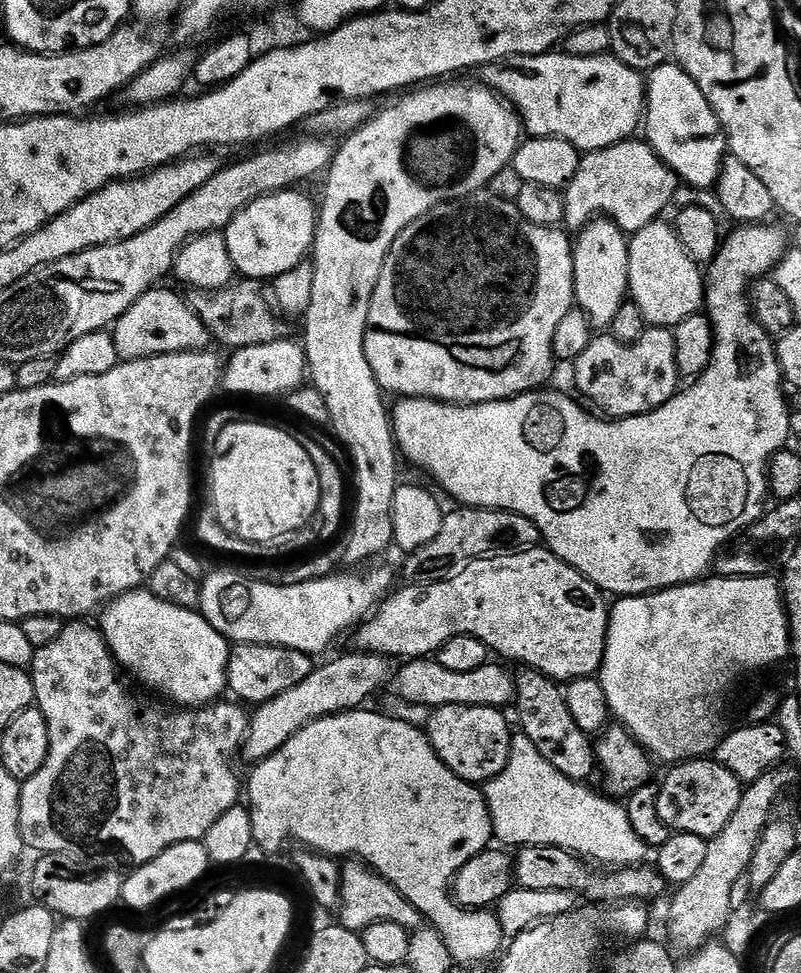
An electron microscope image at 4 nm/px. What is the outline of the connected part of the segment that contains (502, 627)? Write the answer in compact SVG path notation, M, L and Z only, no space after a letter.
M537 546L526 550L525 552L509 552L507 554L496 554L491 558L483 560L475 560L470 562L457 576L451 576L448 580L443 580L437 584L419 585L409 583L408 588L397 587L387 598L380 601L378 607L359 627L355 629L357 649L365 652L373 652L379 656L387 656L395 658L400 662L409 660L422 660L431 657L439 652L440 648L450 642L450 638L458 638L459 636L473 636L478 638L478 642L482 642L493 653L496 652L505 661L517 660L518 663L524 664L525 669L533 672L540 672L544 676L549 676L550 679L557 682L567 682L569 680L581 680L587 676L595 677L600 670L600 663L604 657L606 650L606 634L608 633L608 614L610 611L609 601L606 599L605 593L599 588L595 588L593 584L585 578L578 570L574 570L566 562L558 559L554 553L548 551L547 547Z

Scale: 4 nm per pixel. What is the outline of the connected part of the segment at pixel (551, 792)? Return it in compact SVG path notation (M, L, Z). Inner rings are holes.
M518 732L513 735L506 769L495 779L489 780L482 791L492 822L492 835L501 845L516 844L515 846L520 848L561 848L593 865L607 866L612 870L637 867L645 861L643 859L648 854L647 845L635 833L634 826L630 825L630 818L623 803L602 794L600 796L588 789L587 785L566 778L539 754L537 746L524 733Z

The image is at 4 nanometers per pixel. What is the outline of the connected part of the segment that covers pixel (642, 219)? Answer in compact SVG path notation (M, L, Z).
M643 138L624 140L597 152L583 153L578 174L574 174L574 178L562 192L565 206L563 223L569 229L579 230L585 228L589 220L601 216L613 220L626 234L637 232L642 230L642 226L652 224L665 215L663 212L671 206L672 199L676 196L676 184L678 185L678 178L672 173L670 166L666 166L666 162L658 158L656 151Z

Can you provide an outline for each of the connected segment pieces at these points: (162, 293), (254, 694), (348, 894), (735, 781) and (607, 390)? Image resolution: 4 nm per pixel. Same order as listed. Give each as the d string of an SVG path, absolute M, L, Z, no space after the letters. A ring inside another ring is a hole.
M157 286L142 294L142 298L135 300L130 310L126 310L126 314L116 319L111 334L121 361L145 360L175 352L198 352L209 347L210 337L202 318L194 314L183 295L164 287Z
M238 644L228 654L227 691L233 692L237 696L233 697L245 705L259 706L268 700L278 698L278 694L290 690L290 686L306 682L313 667L313 657L307 656L302 650L290 650L269 644Z
M349 859L341 867L340 874L338 923L341 928L363 934L370 926L382 922L394 922L394 926L402 926L409 930L415 930L425 923L424 915L389 880L379 876L373 868L359 859Z
M715 758L685 760L665 772L668 773L664 781L658 784L658 818L662 818L673 832L698 834L698 838L703 840L713 840L722 834L722 830L726 830L726 822L734 818L734 810L738 810L742 802L745 785Z
M649 327L632 344L623 344L610 334L593 335L590 346L578 354L571 368L579 395L593 409L601 408L596 410L608 418L653 412L670 402L682 384L676 362L676 338L667 328Z

